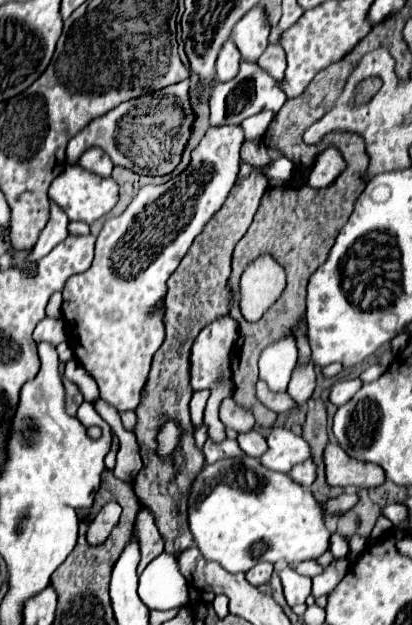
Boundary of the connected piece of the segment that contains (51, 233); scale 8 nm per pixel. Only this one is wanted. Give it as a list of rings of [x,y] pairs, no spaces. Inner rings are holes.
[[[50,201],[50,220],[46,224],[46,228],[42,230],[38,244],[34,246],[32,254],[28,256],[28,260],[24,264],[20,264],[22,268],[32,268],[34,260],[38,260],[40,256],[46,256],[56,244],[60,244],[66,236],[68,236],[68,216],[64,210],[60,210],[60,206],[56,206],[54,202]]]

